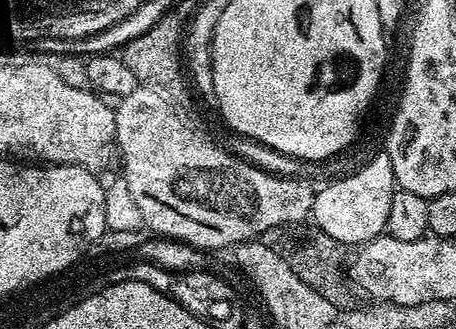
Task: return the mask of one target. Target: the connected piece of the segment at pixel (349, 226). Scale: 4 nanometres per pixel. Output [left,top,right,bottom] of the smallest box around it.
[310,151,397,246]

